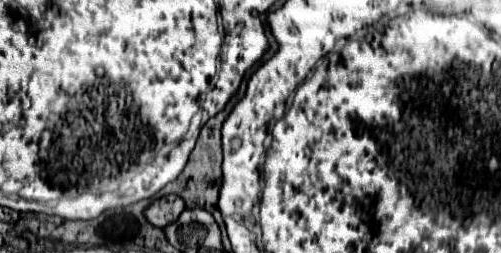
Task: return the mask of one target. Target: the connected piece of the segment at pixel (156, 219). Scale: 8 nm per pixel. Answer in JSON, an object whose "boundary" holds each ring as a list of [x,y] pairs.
{"boundary":[[[166,195],[156,199],[148,209],[146,209],[146,217],[148,221],[152,221],[152,225],[156,227],[166,227],[172,221],[176,221],[176,217],[180,217],[180,213],[186,209],[186,203],[182,197],[178,195]]]}

